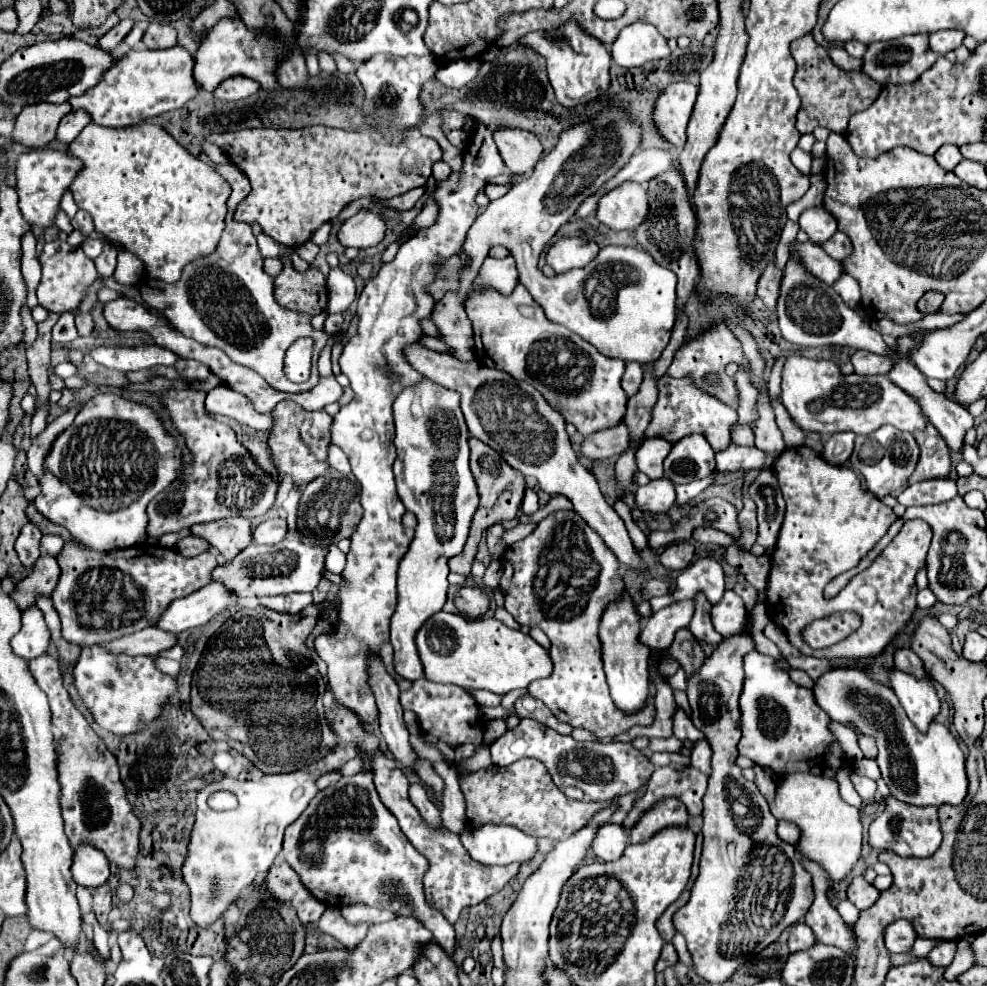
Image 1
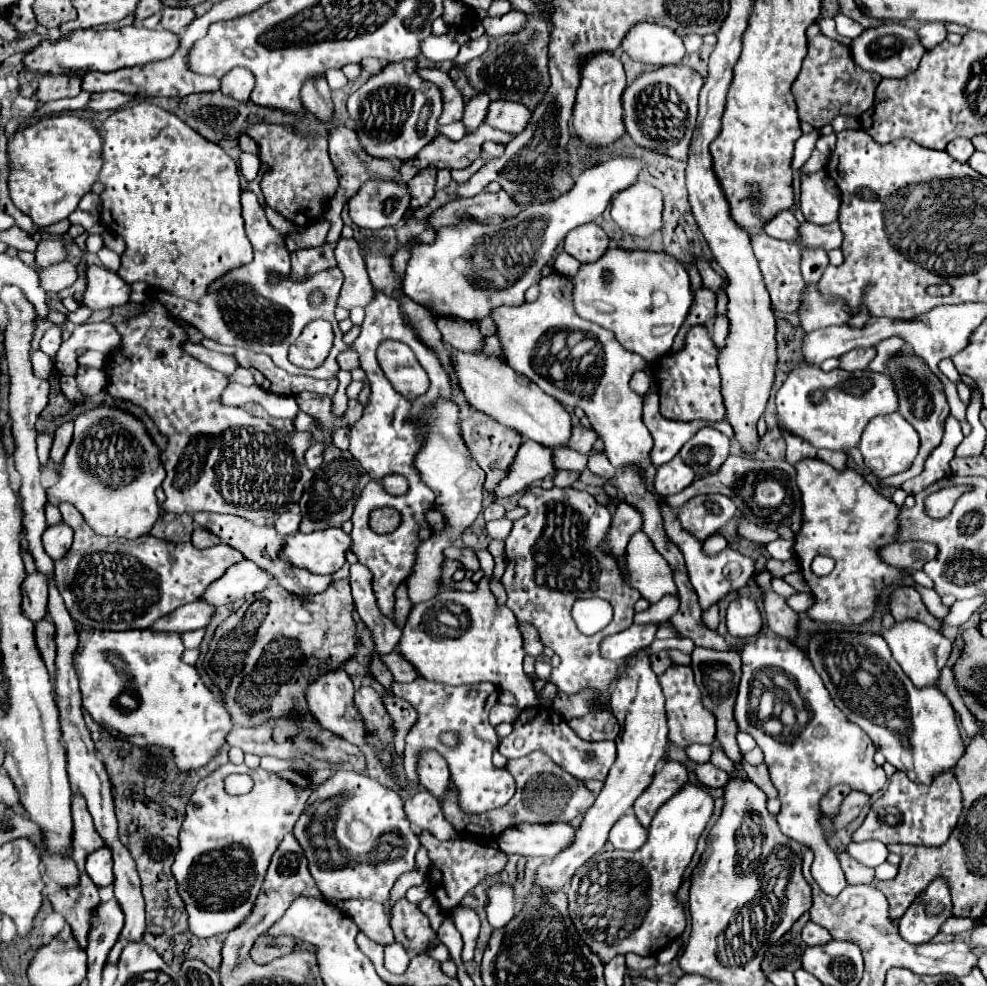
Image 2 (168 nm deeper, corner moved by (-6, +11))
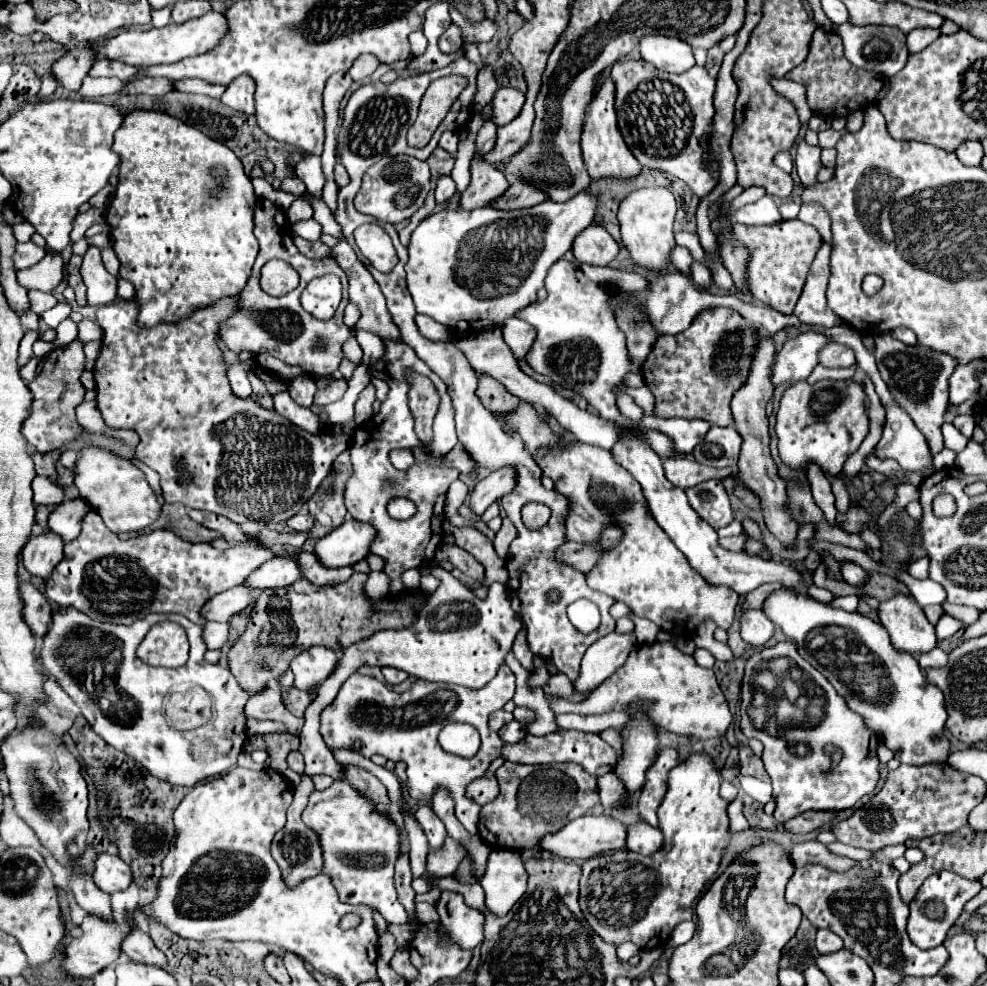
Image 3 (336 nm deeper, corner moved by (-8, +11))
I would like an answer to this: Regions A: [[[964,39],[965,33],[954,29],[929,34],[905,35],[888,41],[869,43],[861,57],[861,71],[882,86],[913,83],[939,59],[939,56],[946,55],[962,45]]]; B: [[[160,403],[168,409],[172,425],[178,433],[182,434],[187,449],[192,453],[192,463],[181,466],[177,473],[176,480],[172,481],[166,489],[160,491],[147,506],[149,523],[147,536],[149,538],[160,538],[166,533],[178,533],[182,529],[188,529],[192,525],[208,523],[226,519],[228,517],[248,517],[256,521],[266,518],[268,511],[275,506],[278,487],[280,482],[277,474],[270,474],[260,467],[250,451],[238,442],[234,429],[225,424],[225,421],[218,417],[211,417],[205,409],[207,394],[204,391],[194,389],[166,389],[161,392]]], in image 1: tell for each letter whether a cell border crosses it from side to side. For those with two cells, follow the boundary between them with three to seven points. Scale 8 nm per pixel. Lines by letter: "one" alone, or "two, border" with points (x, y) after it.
A: two, border (929, 34), (927, 45), (939, 55)
B: one

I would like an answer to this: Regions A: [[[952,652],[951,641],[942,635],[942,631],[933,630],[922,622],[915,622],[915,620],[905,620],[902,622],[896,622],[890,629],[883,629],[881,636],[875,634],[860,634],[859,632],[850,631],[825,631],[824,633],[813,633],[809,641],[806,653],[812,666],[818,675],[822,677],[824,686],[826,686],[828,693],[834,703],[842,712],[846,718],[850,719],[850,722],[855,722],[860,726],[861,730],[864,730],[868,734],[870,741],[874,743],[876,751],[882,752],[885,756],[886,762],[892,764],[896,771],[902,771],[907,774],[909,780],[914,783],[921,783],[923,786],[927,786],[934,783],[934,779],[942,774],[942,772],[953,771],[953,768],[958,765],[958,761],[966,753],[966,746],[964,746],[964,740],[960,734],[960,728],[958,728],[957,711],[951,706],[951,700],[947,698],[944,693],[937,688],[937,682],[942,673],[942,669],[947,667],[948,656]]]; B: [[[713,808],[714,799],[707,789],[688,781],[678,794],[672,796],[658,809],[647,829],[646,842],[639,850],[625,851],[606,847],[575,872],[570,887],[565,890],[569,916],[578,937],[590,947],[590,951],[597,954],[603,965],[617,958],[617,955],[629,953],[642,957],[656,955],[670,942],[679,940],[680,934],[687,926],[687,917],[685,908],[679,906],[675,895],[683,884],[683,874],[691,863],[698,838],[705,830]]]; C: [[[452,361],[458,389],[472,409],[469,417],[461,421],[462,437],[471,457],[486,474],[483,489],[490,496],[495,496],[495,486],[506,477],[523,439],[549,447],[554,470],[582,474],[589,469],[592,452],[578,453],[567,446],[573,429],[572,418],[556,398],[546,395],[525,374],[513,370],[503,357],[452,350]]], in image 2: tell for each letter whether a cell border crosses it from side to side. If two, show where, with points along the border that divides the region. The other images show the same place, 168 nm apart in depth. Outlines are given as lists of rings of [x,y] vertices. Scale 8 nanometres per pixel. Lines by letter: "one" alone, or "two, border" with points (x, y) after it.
A: two, border (881, 635), (887, 643), (891, 656), (912, 683), (919, 688), (927, 686), (936, 687)
B: one
C: two, border (472, 410), (489, 415), (500, 424), (514, 429), (523, 438)

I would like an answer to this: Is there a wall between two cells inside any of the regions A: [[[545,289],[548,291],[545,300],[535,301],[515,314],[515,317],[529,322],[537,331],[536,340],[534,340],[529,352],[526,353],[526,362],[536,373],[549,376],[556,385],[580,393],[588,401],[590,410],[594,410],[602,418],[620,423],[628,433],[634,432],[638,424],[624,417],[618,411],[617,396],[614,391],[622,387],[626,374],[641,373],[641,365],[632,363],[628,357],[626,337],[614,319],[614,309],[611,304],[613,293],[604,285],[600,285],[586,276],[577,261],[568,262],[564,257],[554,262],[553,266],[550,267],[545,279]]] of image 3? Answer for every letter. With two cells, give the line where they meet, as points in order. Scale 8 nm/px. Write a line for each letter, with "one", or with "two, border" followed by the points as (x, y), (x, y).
A: one

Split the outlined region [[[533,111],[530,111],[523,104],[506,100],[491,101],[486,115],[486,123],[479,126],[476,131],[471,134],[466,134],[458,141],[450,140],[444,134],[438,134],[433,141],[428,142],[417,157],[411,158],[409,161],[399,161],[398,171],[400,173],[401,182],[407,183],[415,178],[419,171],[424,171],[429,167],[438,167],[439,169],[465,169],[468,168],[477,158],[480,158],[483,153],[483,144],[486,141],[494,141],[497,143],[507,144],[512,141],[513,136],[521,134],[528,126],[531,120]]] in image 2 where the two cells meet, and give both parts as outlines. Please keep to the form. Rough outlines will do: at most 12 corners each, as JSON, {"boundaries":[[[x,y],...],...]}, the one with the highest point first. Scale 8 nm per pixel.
{"boundaries":[[[491,101],[486,123],[511,137],[528,126],[523,104]],[[482,124],[458,141],[438,134],[417,157],[399,161],[401,182],[419,171],[468,168],[486,141],[512,141]]]}

